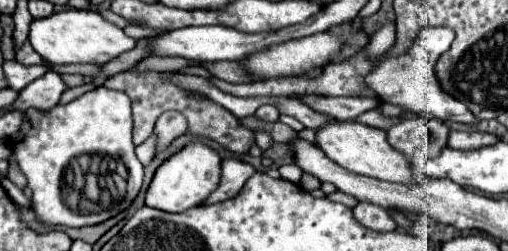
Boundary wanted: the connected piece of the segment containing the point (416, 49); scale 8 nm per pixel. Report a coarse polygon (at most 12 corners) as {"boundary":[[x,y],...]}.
{"boundary":[[425,26],[403,56],[365,80],[383,102],[443,122],[477,124],[435,78],[451,28]]}

